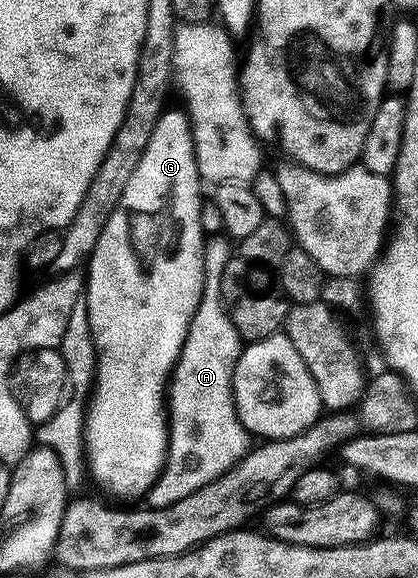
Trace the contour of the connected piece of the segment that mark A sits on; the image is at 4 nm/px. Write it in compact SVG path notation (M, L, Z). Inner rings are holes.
M225 234L210 235L205 241L205 289L167 388L171 440L181 451L181 472L189 479L183 486L185 492L194 492L199 487L198 481L214 480L235 467L251 447L250 433L241 425L233 402L233 371L243 341L221 299L223 266L231 259L229 244L230 237ZM205 459L209 459L209 464ZM196 476L198 481L193 481Z

